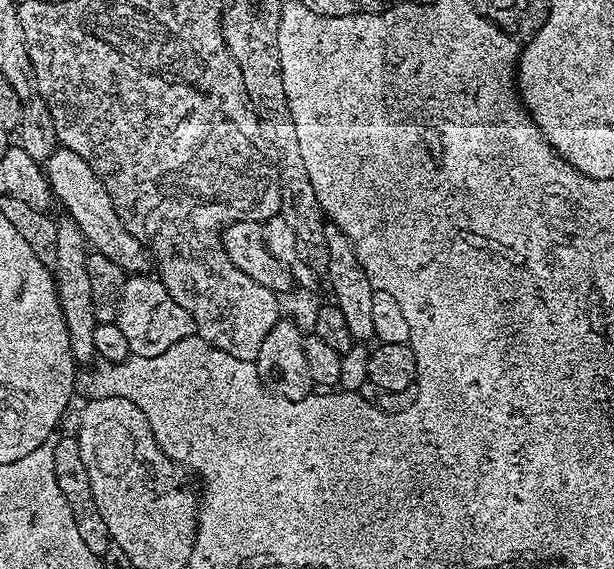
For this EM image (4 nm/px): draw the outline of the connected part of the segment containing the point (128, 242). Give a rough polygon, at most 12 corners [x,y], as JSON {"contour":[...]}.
{"contour":[[70,148],[44,161],[56,203],[88,247],[127,274],[149,253],[115,214],[95,170]]}

